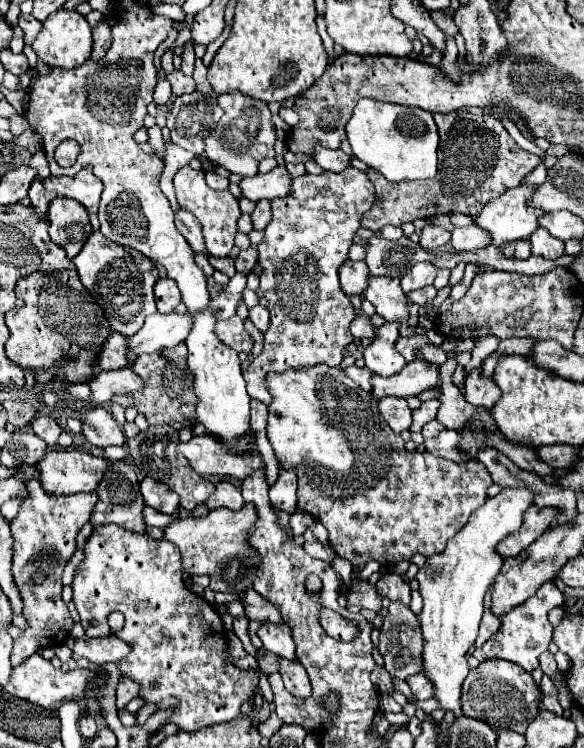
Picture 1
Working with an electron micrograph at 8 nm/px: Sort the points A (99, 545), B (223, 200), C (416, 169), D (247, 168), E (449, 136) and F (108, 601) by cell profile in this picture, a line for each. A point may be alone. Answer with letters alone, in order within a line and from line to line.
A F
B
C
D
E

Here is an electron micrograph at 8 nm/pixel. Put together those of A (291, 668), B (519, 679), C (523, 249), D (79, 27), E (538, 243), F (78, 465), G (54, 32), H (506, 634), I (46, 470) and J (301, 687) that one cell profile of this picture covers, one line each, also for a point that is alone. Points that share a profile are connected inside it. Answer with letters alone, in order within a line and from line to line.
A J
B
C
D G
E
F I
H

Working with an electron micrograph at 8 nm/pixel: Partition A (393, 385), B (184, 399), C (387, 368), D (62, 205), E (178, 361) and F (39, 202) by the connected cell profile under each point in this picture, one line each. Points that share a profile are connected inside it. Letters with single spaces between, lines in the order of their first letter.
A
B E
C
D
F

